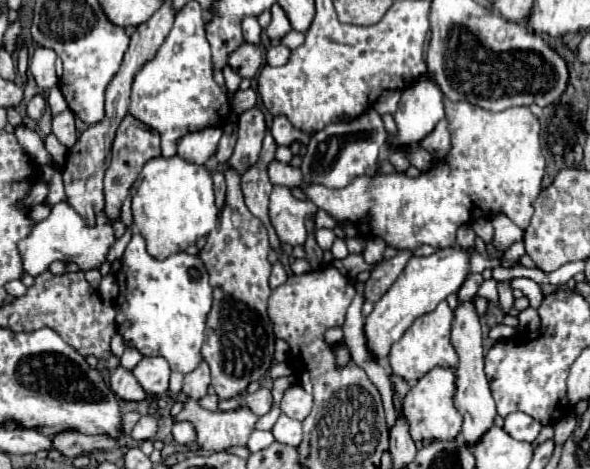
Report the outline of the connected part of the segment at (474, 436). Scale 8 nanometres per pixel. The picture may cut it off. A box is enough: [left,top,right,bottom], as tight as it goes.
[451,273,497,445]

